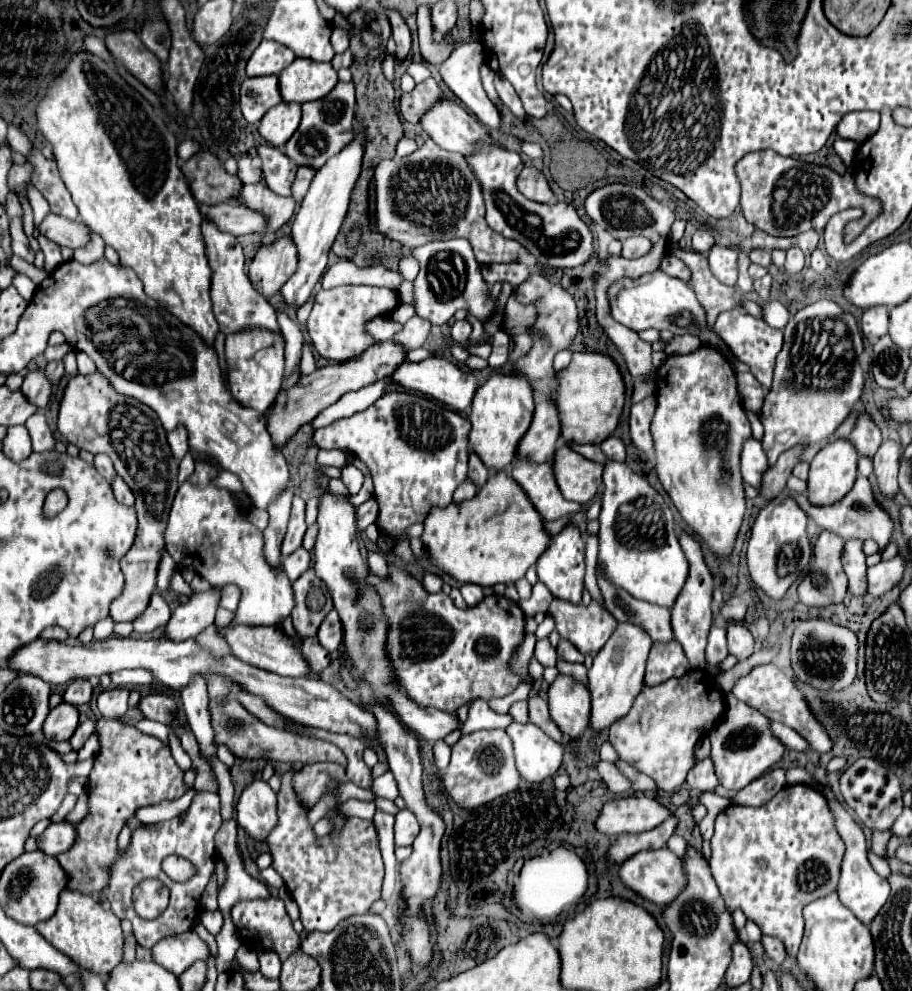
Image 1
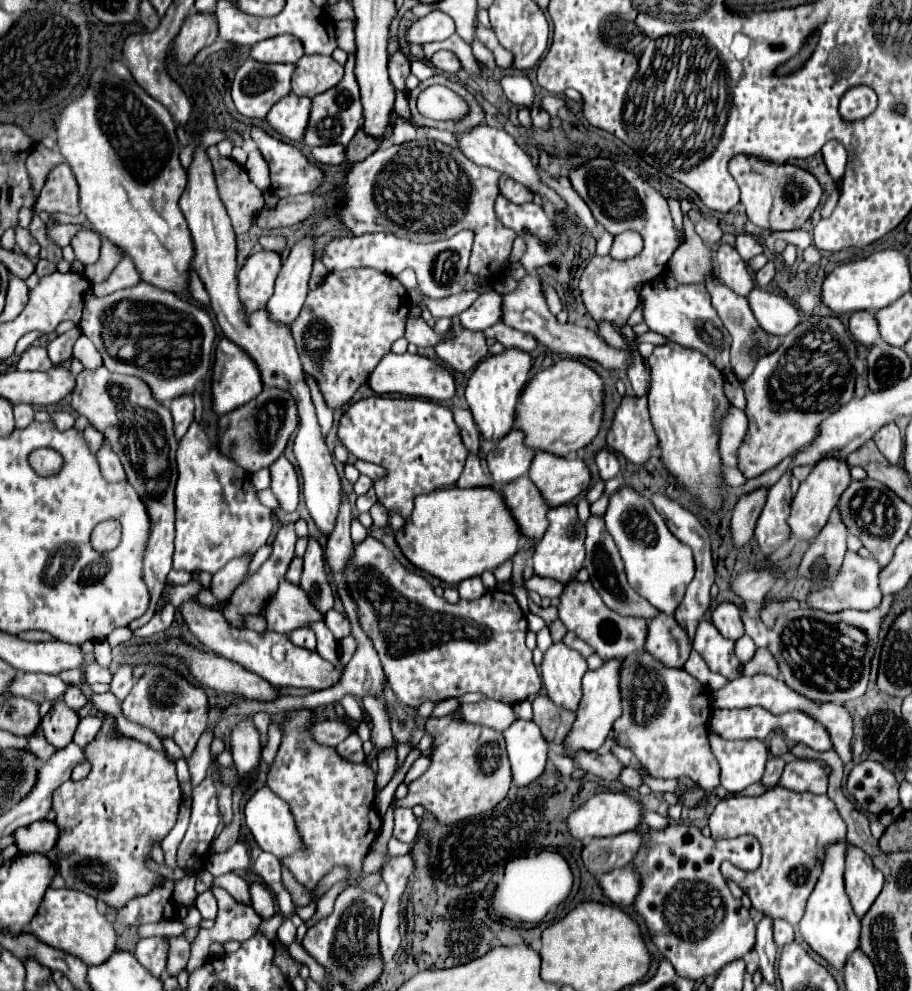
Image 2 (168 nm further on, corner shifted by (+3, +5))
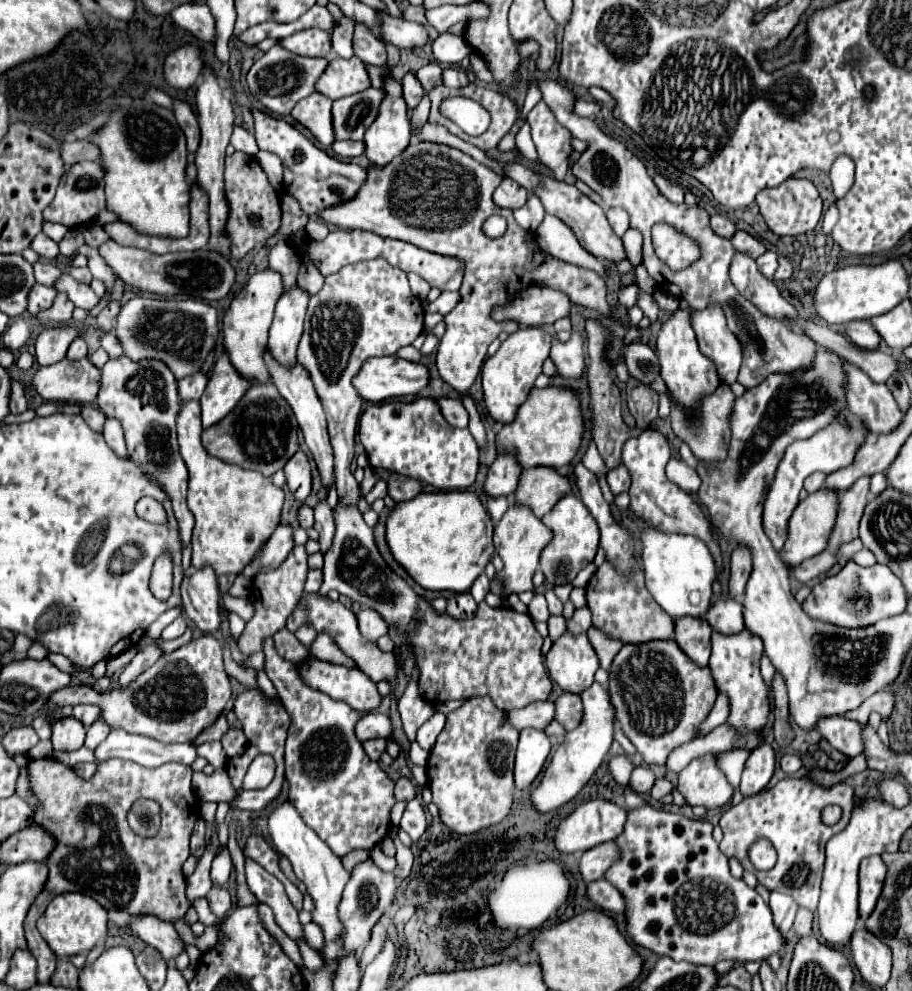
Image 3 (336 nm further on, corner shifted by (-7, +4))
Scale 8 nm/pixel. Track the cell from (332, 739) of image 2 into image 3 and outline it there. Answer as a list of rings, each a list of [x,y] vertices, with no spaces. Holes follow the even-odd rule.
[[[366,713],[356,725],[356,737],[368,741],[374,737],[392,737],[392,721],[382,713]]]

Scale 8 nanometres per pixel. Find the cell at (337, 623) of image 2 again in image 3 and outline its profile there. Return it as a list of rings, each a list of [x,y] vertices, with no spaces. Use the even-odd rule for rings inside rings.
[[[362,609],[356,615],[358,615],[360,633],[364,639],[376,641],[382,635],[390,633],[390,625],[386,625],[386,621],[382,621],[382,617],[378,617],[378,613],[374,613],[374,609]]]

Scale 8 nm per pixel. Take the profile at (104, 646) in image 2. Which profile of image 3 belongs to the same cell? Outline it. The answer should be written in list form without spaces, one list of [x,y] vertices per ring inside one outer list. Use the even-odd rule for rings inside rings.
[[[112,729],[110,735],[96,747],[94,753],[96,753],[96,761],[120,757],[120,759],[130,759],[144,767],[158,767],[168,761],[192,765],[198,757],[194,745],[186,745],[186,743],[164,745],[142,735],[130,735],[122,729]]]

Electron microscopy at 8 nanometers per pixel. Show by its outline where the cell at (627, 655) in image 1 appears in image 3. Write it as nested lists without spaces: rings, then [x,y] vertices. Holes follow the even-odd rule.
[[[594,683],[592,687],[584,689],[584,693],[580,693],[580,697],[584,703],[582,723],[574,731],[566,733],[564,743],[556,749],[538,787],[530,795],[530,801],[538,813],[550,813],[550,811],[566,805],[570,799],[574,799],[580,793],[580,789],[588,783],[588,779],[596,773],[602,759],[610,751],[616,721],[614,721],[614,709],[610,705],[606,687],[602,687],[600,683]]]

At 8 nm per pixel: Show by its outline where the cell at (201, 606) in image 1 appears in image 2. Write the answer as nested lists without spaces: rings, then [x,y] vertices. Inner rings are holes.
[[[236,558],[236,560],[230,560],[220,572],[216,572],[216,574],[212,576],[210,592],[212,592],[218,600],[226,602],[226,600],[230,598],[230,594],[240,586],[242,576],[246,574],[250,560],[252,560],[252,558],[240,558],[240,560]]]

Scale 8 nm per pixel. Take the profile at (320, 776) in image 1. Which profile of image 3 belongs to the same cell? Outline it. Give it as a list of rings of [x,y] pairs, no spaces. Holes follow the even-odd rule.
[[[380,737],[364,741],[364,749],[372,761],[380,759],[380,755],[386,751],[386,745],[388,745],[388,739],[380,739]]]

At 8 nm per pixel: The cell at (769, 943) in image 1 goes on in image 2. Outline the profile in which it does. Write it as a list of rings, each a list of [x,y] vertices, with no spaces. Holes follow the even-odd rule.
[[[774,920],[774,940],[776,940],[778,948],[792,944],[794,942],[794,928],[784,920]]]

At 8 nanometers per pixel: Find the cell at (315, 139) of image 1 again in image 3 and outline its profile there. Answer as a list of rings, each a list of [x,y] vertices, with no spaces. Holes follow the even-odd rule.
[[[366,89],[362,93],[354,93],[334,101],[334,131],[336,139],[356,139],[360,141],[372,121],[378,117],[378,109],[382,97],[386,93],[382,89]]]

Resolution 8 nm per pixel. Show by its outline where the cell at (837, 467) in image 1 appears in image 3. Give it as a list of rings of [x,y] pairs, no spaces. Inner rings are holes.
[[[820,489],[812,495],[808,495],[794,509],[794,513],[788,521],[788,537],[786,537],[784,555],[782,555],[782,561],[784,561],[784,565],[788,565],[788,569],[792,569],[792,565],[800,565],[802,561],[806,561],[826,549],[828,537],[830,537],[834,521],[836,521],[836,509],[838,509],[838,493],[826,491],[826,489]]]

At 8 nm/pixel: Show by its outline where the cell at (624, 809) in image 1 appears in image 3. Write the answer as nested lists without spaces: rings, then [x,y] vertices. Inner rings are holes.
[[[596,799],[596,801],[588,801],[582,803],[576,811],[572,811],[556,829],[554,833],[554,847],[560,853],[576,853],[576,851],[586,851],[592,849],[600,843],[606,841],[614,841],[618,837],[618,833],[622,833],[622,827],[626,823],[626,809],[604,801],[604,799]]]

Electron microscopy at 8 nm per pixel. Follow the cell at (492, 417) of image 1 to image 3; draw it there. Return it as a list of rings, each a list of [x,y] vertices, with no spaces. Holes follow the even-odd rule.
[[[524,325],[522,329],[508,335],[500,349],[486,359],[482,367],[482,387],[484,403],[488,413],[498,423],[510,423],[516,417],[518,405],[522,405],[534,387],[536,377],[542,373],[542,365],[548,359],[552,349],[552,335],[540,325]]]

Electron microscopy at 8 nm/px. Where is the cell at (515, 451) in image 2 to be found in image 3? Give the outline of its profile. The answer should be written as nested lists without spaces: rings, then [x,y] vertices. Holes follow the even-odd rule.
[[[498,455],[496,461],[488,467],[484,493],[488,497],[512,497],[522,467],[514,459],[514,455]]]

